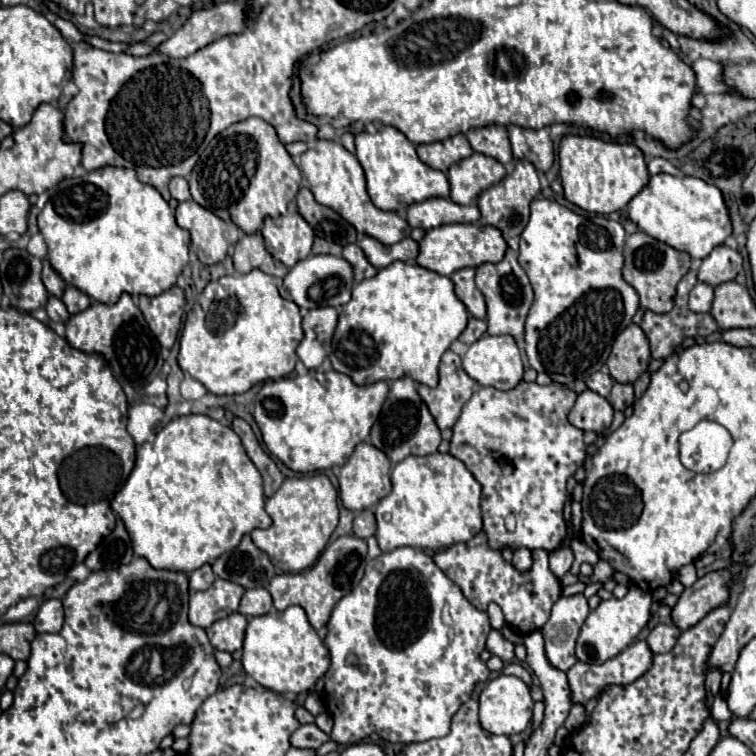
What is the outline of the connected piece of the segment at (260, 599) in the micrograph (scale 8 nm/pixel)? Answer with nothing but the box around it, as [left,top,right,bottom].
[238,588,272,618]

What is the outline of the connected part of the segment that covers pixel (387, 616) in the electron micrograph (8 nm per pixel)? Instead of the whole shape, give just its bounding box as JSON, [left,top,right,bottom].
[324,548,490,744]

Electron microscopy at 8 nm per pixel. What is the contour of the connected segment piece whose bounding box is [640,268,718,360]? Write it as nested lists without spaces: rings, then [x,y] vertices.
[[[692,268],[692,270],[688,270],[684,274],[684,278],[678,284],[678,294],[676,294],[676,302],[674,302],[676,308],[674,310],[666,312],[666,314],[656,314],[656,312],[650,312],[650,310],[644,312],[640,328],[644,330],[644,334],[646,334],[648,342],[650,342],[650,350],[652,350],[652,358],[654,360],[668,358],[674,352],[674,348],[680,346],[682,340],[688,338],[688,336],[702,336],[702,338],[706,338],[706,336],[710,336],[712,332],[718,330],[718,324],[716,324],[716,320],[710,314],[696,314],[696,312],[692,312],[688,308],[688,292],[696,286],[696,282],[698,282],[696,270]]]

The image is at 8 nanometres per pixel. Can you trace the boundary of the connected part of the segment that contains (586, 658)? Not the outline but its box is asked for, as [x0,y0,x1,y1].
[576,586,652,664]

